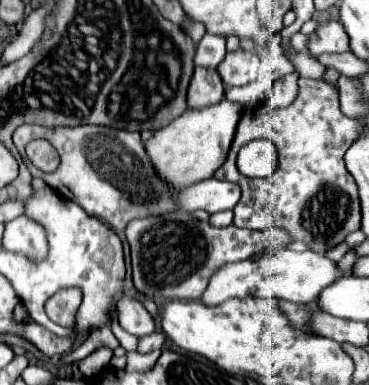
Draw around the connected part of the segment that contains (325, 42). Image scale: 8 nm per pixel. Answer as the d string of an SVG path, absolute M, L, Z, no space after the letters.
M339 21L323 23L309 37L309 51L315 57L319 53L345 53L345 51L349 51L349 35L345 33L345 29Z

